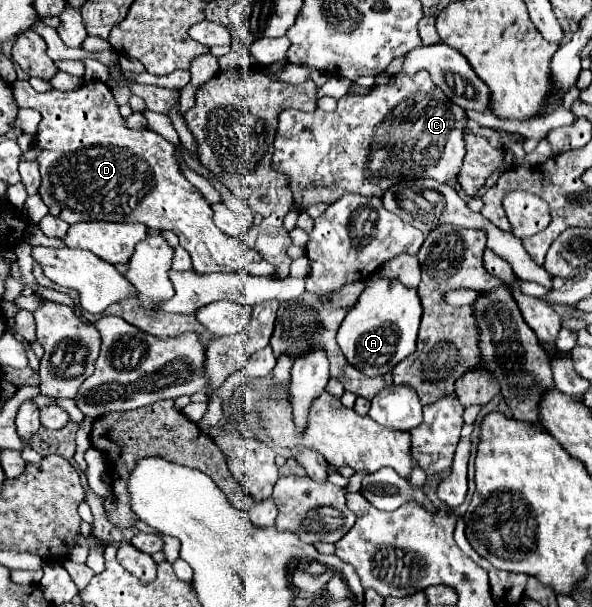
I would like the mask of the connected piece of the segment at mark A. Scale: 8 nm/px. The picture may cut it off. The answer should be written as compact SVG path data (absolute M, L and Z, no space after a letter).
M373 275L365 283L365 291L357 299L353 307L349 307L339 333L337 343L343 355L349 359L353 367L369 377L385 375L393 371L393 367L403 361L407 355L415 351L415 339L421 321L421 299L417 289L405 287L397 279L387 279L381 275Z

